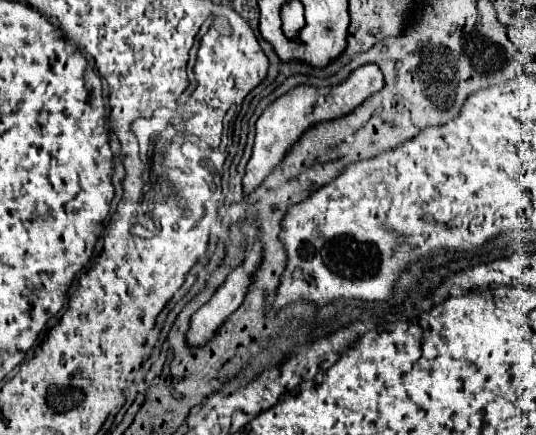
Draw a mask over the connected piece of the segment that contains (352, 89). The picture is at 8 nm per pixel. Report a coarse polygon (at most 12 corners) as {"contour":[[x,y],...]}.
{"contour":[[375,63],[335,87],[299,85],[257,119],[243,177],[251,193],[313,123],[383,87]]}

